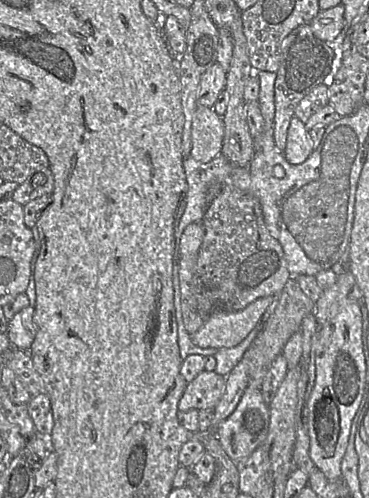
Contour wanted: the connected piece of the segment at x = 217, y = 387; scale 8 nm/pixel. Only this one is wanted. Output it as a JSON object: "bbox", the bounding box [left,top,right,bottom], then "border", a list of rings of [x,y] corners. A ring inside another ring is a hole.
{"bbox":[178,371,226,411],"border":[[[201,371],[187,383],[178,403],[178,411],[214,409],[223,395],[226,377],[215,371]]]}

